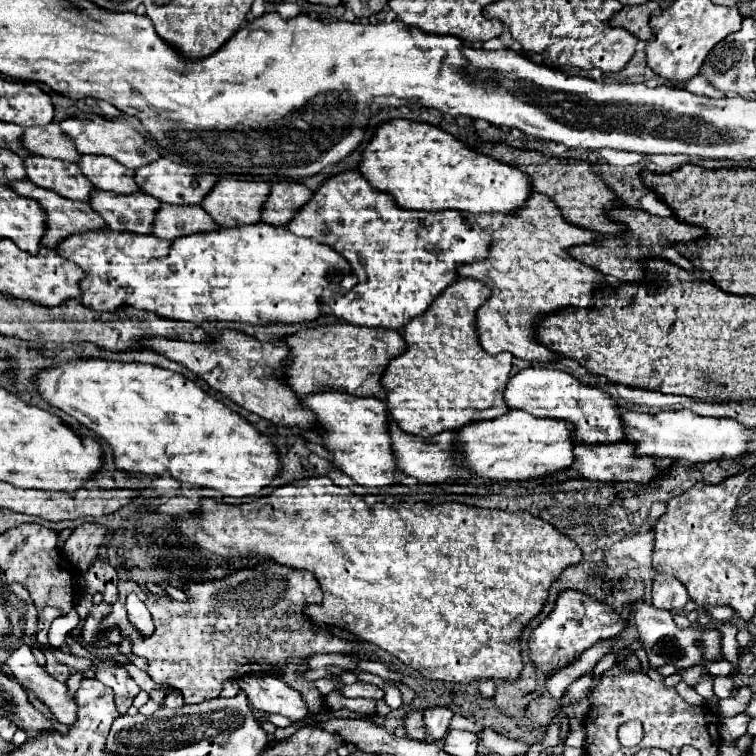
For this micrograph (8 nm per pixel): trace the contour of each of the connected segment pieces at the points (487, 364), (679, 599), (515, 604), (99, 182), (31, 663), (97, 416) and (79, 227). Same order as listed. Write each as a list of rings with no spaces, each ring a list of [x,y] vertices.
[[[458,278],[442,296],[430,306],[430,312],[416,316],[410,326],[406,326],[404,338],[408,342],[406,354],[394,358],[386,372],[382,374],[382,386],[388,392],[388,408],[394,422],[408,434],[414,436],[436,436],[446,430],[460,430],[466,424],[494,420],[506,414],[510,408],[504,400],[504,390],[510,378],[514,356],[504,352],[490,356],[478,342],[476,330],[476,312],[490,298],[490,288],[478,280]]]
[[[656,574],[652,580],[652,604],[660,610],[684,608],[690,600],[684,584],[672,574]]]
[[[266,496],[266,498],[256,498],[250,504],[242,506],[228,506],[220,504],[216,500],[204,498],[202,500],[202,512],[188,518],[188,520],[176,520],[178,532],[192,538],[200,548],[220,554],[224,558],[228,556],[240,556],[248,552],[256,554],[266,554],[268,558],[276,560],[278,564],[292,566],[296,570],[310,570],[318,578],[322,592],[324,592],[324,602],[322,604],[310,604],[304,612],[306,616],[316,622],[316,624],[328,624],[336,626],[342,630],[348,630],[356,634],[360,640],[372,642],[380,646],[382,650],[394,654],[400,658],[404,664],[412,666],[416,672],[420,672],[428,680],[442,680],[442,682],[454,682],[454,684],[470,684],[472,680],[504,680],[504,682],[514,682],[520,678],[520,672],[524,668],[524,662],[520,658],[520,648],[518,640],[522,636],[522,630],[530,624],[534,616],[538,616],[548,600],[548,590],[550,586],[560,578],[560,574],[568,566],[576,566],[582,562],[582,552],[580,548],[566,536],[562,536],[552,524],[544,522],[542,518],[532,516],[530,512],[504,512],[504,510],[482,510],[458,502],[450,504],[438,504],[438,506],[428,506],[422,502],[416,502],[412,506],[400,502],[400,504],[384,504],[380,502],[380,510],[372,510],[360,496]]]
[[[84,154],[80,168],[98,190],[106,190],[114,194],[134,194],[140,190],[140,186],[134,180],[134,172],[122,168],[122,164],[110,160],[108,156]]]
[[[22,644],[18,650],[12,652],[10,660],[6,662],[6,670],[22,684],[34,690],[34,694],[50,708],[54,720],[60,724],[74,724],[76,720],[76,700],[68,694],[66,684],[52,678],[32,656],[30,646]]]
[[[72,360],[66,362],[58,368],[52,370],[42,370],[36,376],[36,384],[38,384],[38,392],[42,398],[46,398],[52,406],[64,410],[66,414],[74,416],[80,424],[84,424],[88,430],[92,430],[94,434],[98,434],[100,438],[104,438],[112,450],[114,450],[114,458],[116,458],[116,468],[122,472],[132,472],[132,474],[146,474],[146,476],[172,476],[184,484],[190,486],[204,486],[204,488],[214,488],[220,490],[224,496],[256,496],[262,488],[270,486],[274,476],[280,470],[280,458],[278,458],[278,450],[276,446],[270,442],[270,438],[266,438],[264,434],[260,434],[248,420],[244,420],[238,412],[230,410],[226,404],[222,404],[220,400],[216,400],[214,396],[208,396],[198,384],[194,384],[192,380],[188,380],[182,374],[158,368],[158,366],[150,366],[150,364],[138,364],[138,362],[130,362],[130,364],[122,364],[122,362],[110,362],[110,360]]]
[[[30,180],[26,184],[10,184],[16,188],[18,194],[30,196],[38,200],[48,214],[48,228],[42,244],[46,248],[56,250],[64,238],[70,238],[78,232],[86,230],[106,230],[108,224],[102,220],[98,212],[90,208],[90,204],[74,204],[74,200],[62,200],[62,196],[54,196],[54,192],[46,192],[38,188]]]

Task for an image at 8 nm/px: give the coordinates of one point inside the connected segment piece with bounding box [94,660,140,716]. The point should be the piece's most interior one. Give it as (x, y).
(116, 677)

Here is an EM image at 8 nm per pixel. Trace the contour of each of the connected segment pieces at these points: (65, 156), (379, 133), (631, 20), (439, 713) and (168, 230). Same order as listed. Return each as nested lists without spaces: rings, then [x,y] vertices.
[[[56,122],[48,126],[26,128],[26,148],[34,154],[66,160],[72,164],[78,164],[80,160],[80,152],[76,150],[72,138],[64,134]]]
[[[392,120],[378,126],[362,154],[360,172],[376,190],[390,194],[398,206],[408,210],[512,214],[524,208],[534,192],[532,178],[526,172],[468,148],[436,126],[410,120]]]
[[[640,4],[640,6],[624,6],[618,14],[610,18],[608,24],[624,28],[630,34],[634,34],[638,40],[648,42],[654,36],[648,26],[648,20],[650,20],[650,10],[646,4]]]
[[[428,708],[424,710],[424,728],[432,740],[442,740],[448,732],[452,712],[448,708]]]
[[[164,204],[156,212],[156,220],[154,220],[154,236],[164,240],[176,240],[182,236],[190,236],[198,232],[214,232],[214,230],[220,230],[220,226],[200,206]]]

